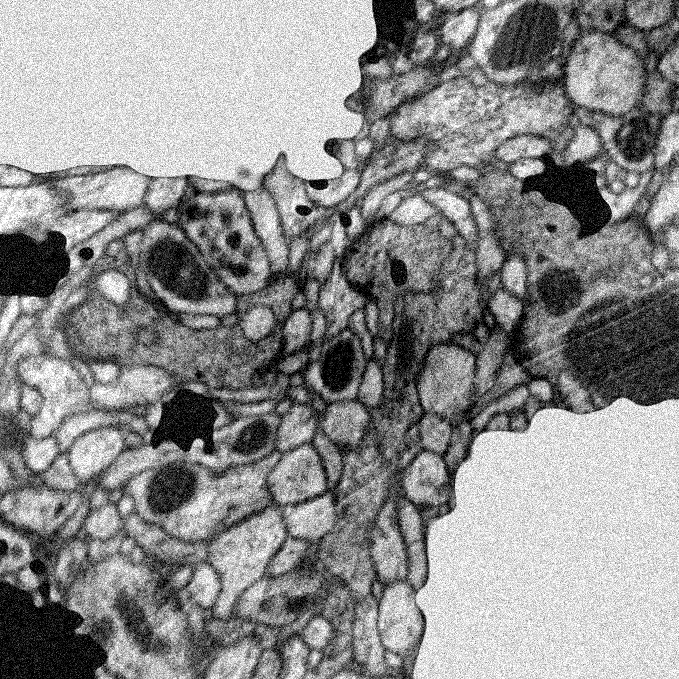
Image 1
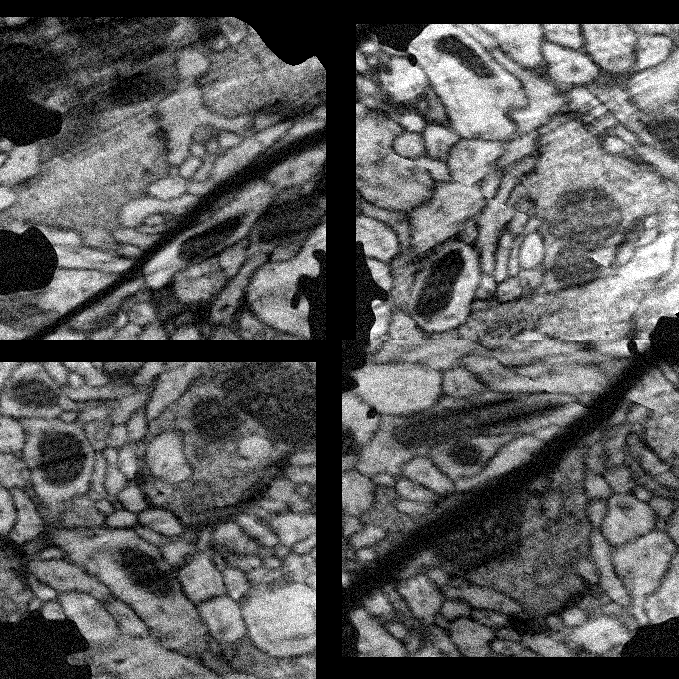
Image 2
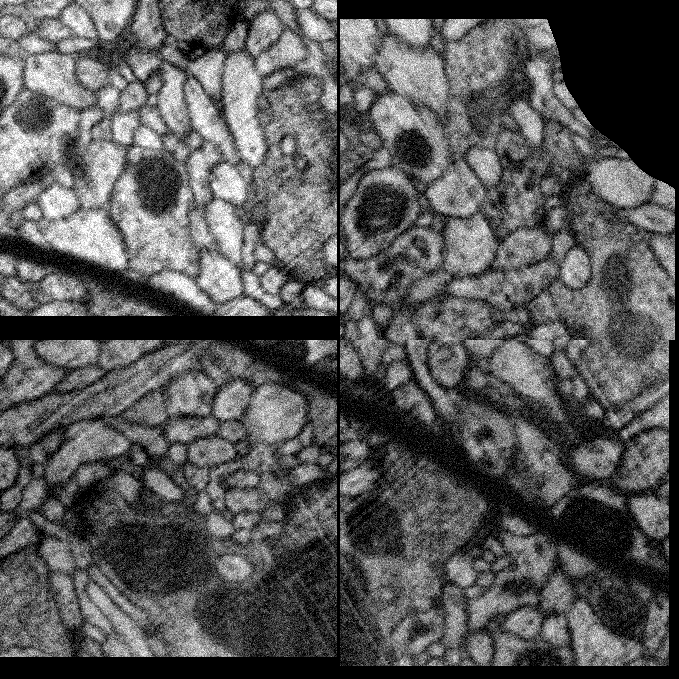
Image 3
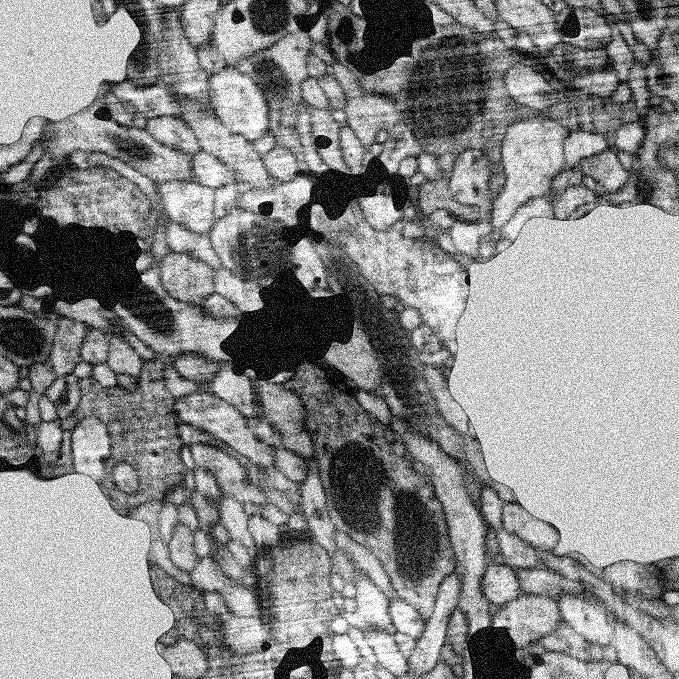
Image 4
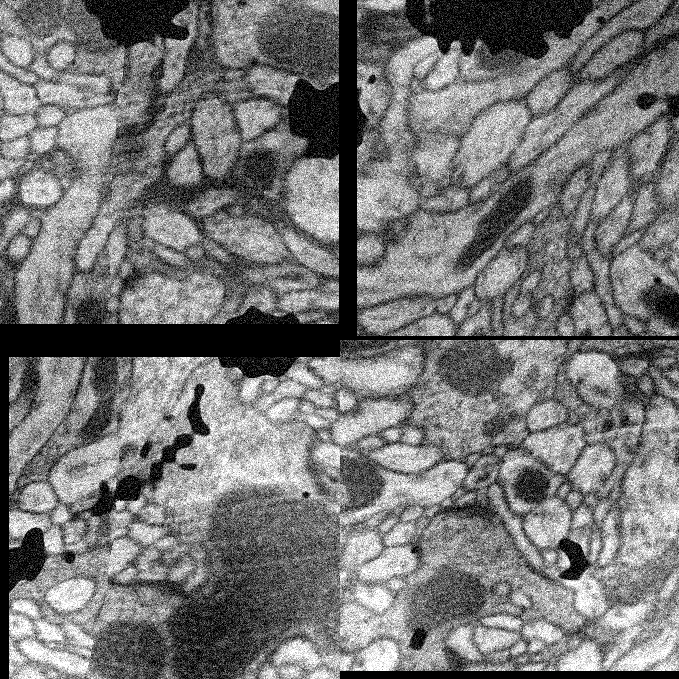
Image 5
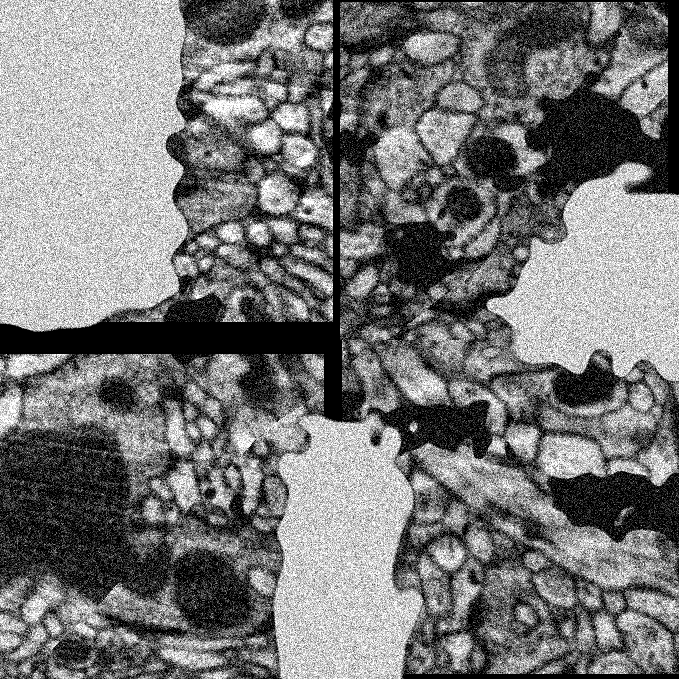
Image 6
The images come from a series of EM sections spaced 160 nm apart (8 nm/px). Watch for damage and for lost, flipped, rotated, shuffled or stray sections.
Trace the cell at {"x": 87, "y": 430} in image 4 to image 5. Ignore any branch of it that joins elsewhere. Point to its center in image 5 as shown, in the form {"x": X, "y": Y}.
{"x": 70, "y": 594}

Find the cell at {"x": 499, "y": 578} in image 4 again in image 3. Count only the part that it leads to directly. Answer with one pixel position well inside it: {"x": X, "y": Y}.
{"x": 596, "y": 458}

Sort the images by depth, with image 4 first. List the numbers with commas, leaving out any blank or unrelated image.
4, 2, 5, 6, 3, 1

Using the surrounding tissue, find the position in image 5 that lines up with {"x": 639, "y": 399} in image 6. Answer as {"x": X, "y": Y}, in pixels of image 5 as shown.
{"x": 439, "y": 73}

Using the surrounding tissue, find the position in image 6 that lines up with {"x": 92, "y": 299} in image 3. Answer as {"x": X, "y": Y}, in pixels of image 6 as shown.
{"x": 477, "y": 529}

